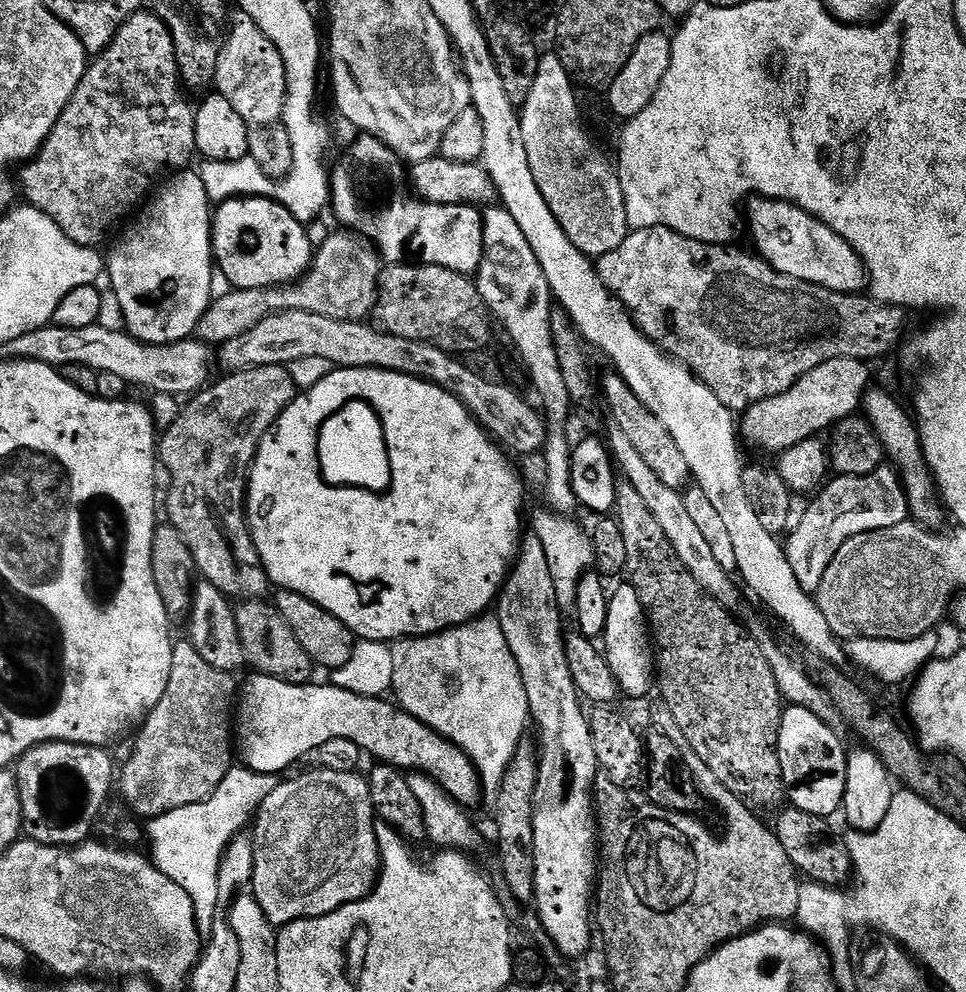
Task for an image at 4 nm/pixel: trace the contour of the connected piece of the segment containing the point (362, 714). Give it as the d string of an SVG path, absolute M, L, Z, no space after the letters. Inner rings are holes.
M252 674L238 696L238 707L234 712L234 736L237 741L244 743L243 763L254 772L261 772L267 776L284 774L295 760L303 758L307 752L315 753L322 746L322 742L330 742L330 738L350 738L365 753L368 752L379 763L391 764L396 769L422 772L434 782L438 782L446 794L457 804L469 806L476 804L482 797L480 773L476 765L457 744L452 744L442 738L430 726L418 722L410 713L387 699L378 696L359 696L350 690L334 687L330 682L316 684L291 684L273 676Z

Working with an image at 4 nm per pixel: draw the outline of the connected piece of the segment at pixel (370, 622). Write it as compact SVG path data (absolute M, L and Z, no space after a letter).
M336 368L318 386L301 391L293 400L292 404L278 418L278 422L264 435L262 442L256 451L256 461L252 464L252 471L248 478L248 498L246 501L246 515L248 526L252 530L252 541L262 558L262 566L266 570L269 581L277 589L285 592L297 592L310 602L330 610L334 618L346 622L350 630L360 640L382 640L385 642L395 642L414 636L433 636L435 632L445 632L447 628L456 628L460 624L469 624L472 620L479 620L485 615L484 612L497 603L500 589L504 586L504 581L508 579L508 573L518 555L518 549L522 539L520 532L520 519L524 516L524 480L520 477L520 472L512 468L509 453L493 437L489 436L480 423L472 417L467 406L458 398L454 398L446 390L442 390L437 384L427 384L425 380L419 380L413 376L403 376L397 372L387 372L377 368Z

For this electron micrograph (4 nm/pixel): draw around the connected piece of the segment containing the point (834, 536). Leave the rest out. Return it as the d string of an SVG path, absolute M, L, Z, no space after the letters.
M891 466L865 476L837 475L829 479L811 500L812 505L805 510L804 517L795 521L786 536L786 551L790 566L794 566L794 578L798 578L802 590L809 594L820 589L830 562L834 562L834 554L838 554L850 538L863 532L886 530L886 526L898 526L910 516L908 495L900 473Z

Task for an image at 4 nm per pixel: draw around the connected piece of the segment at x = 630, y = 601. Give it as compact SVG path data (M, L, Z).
M631 583L614 591L608 597L606 626L602 635L602 652L624 696L644 696L654 688L654 641L650 635L648 618L638 594Z

